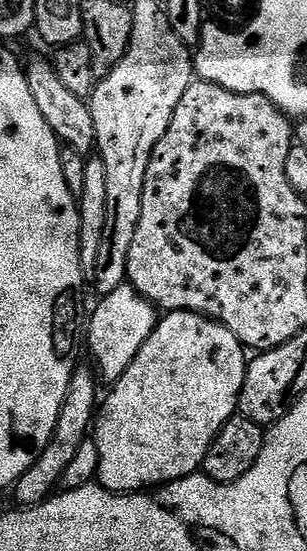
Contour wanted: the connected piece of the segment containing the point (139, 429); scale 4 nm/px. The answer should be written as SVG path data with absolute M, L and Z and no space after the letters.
M195 311L164 314L149 341L141 345L141 353L133 357L133 365L125 369L108 395L106 392L93 420L93 438L99 454L99 486L107 491L143 493L196 474L219 430L238 412L248 362L243 344L222 323Z

